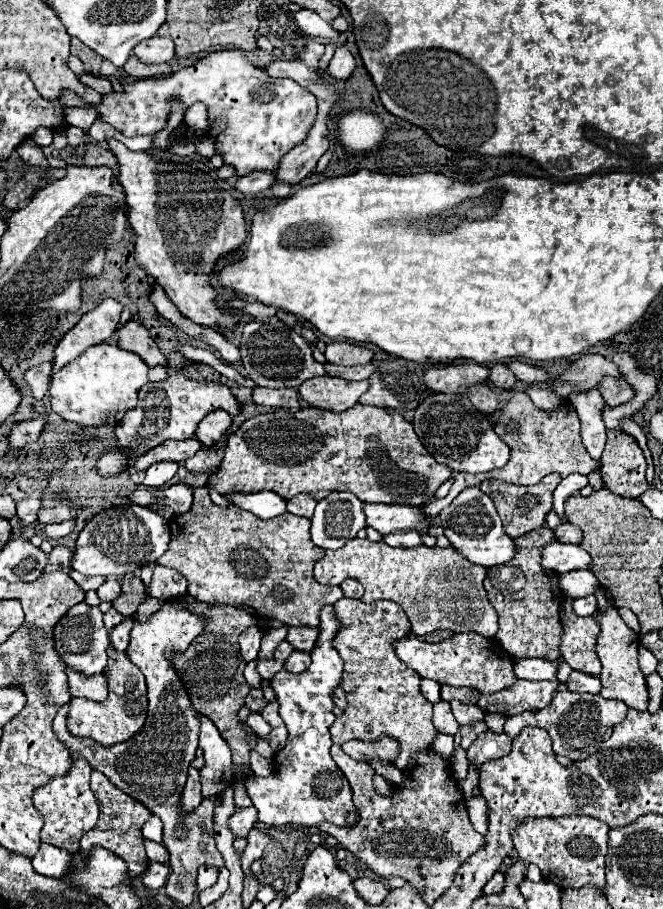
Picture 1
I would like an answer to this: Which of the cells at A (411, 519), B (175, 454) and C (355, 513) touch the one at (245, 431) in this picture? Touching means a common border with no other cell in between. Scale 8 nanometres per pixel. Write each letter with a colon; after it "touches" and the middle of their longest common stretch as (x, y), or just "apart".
A: touches (392, 503)
B: apart
C: touches (342, 491)

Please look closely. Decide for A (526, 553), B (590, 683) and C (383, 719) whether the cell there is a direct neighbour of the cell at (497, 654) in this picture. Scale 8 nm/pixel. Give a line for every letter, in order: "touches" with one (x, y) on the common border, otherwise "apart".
A: touches (503, 648)
B: apart
C: touches (402, 660)

